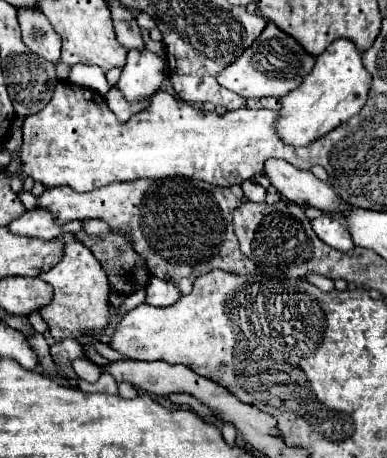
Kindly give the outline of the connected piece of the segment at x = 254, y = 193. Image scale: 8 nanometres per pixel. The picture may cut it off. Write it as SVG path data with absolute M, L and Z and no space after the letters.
M245 181L243 185L243 193L245 193L245 199L251 199L251 201L263 201L265 199L265 189L253 181Z

